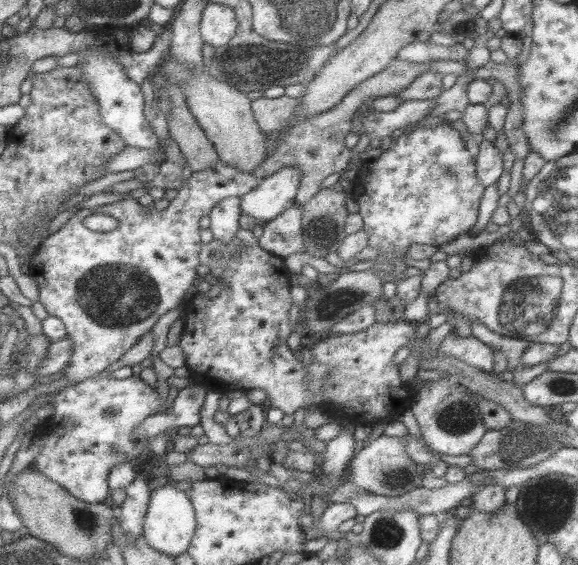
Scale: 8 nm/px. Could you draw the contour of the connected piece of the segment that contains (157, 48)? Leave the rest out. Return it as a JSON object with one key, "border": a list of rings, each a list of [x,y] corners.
{"border":[[[169,26],[166,27],[166,31],[160,35],[160,39],[158,38],[155,41],[149,51],[138,54],[126,51],[123,55],[119,51],[119,54],[115,53],[115,55],[117,55],[118,63],[121,63],[125,67],[125,71],[129,73],[129,77],[142,85],[147,77],[162,63],[166,53],[171,49],[173,40],[174,30]]]}

